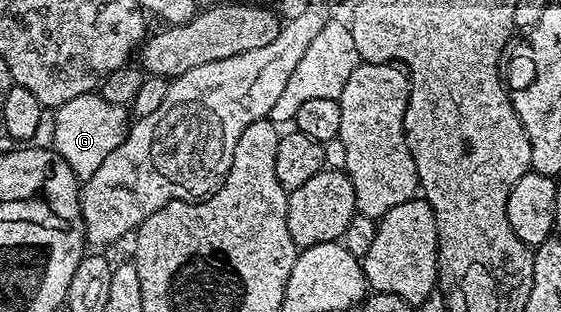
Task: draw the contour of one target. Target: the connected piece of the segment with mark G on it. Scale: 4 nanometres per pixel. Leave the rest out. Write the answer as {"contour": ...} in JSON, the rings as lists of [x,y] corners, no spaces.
{"contour":[[[92,92],[81,96],[73,96],[73,100],[58,106],[54,114],[55,143],[53,143],[53,149],[55,153],[66,160],[69,168],[73,168],[76,178],[80,180],[91,178],[97,172],[97,168],[101,168],[105,158],[127,139],[129,129],[129,121],[127,122],[127,114],[129,118],[128,107],[109,104],[104,100],[102,93]]]}

